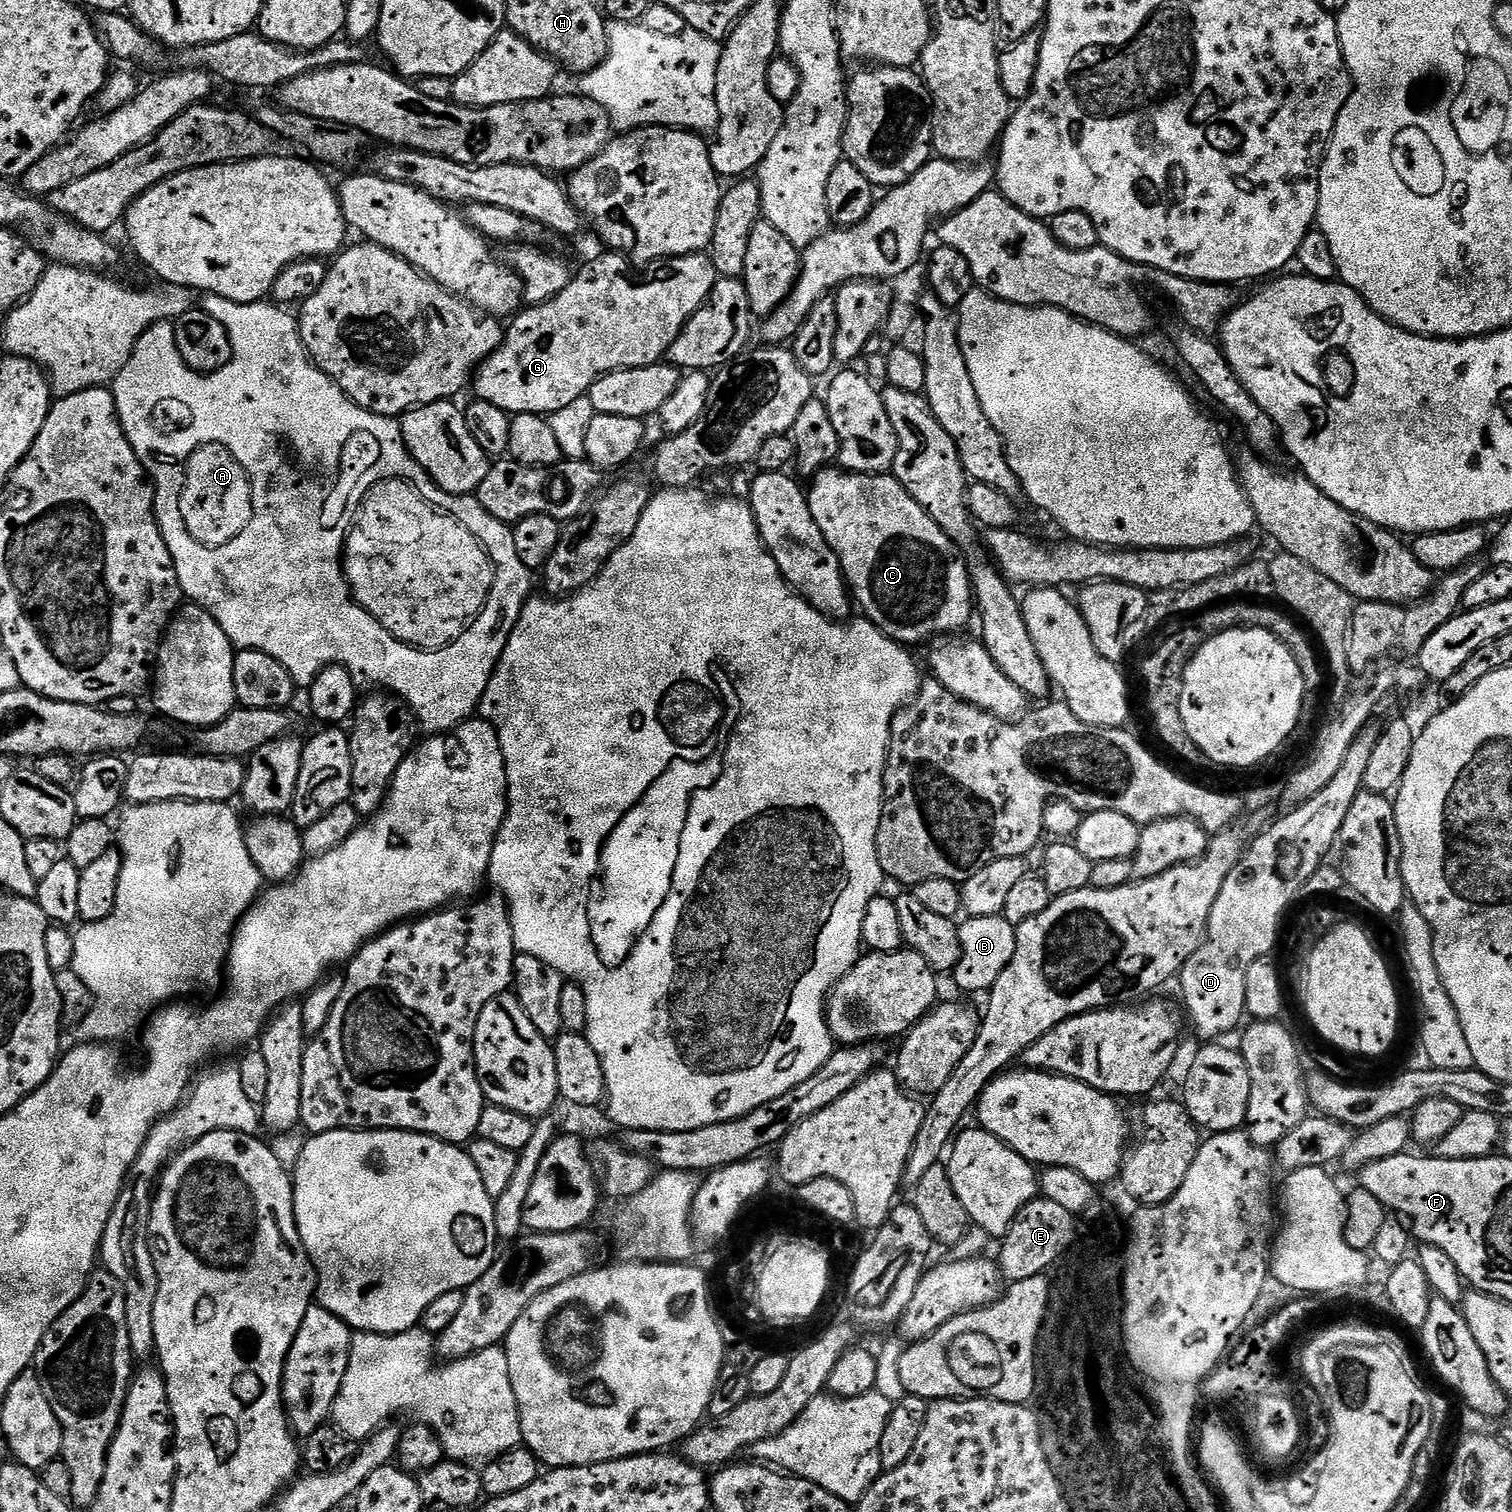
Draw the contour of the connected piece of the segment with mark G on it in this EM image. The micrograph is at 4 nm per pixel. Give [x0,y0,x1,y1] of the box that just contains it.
[474,254,718,417]

